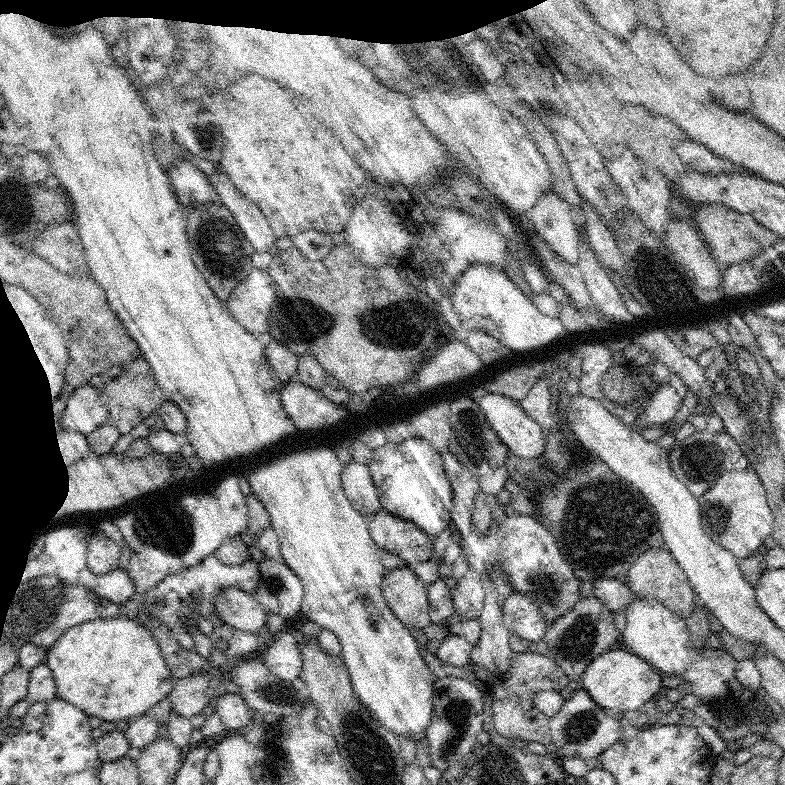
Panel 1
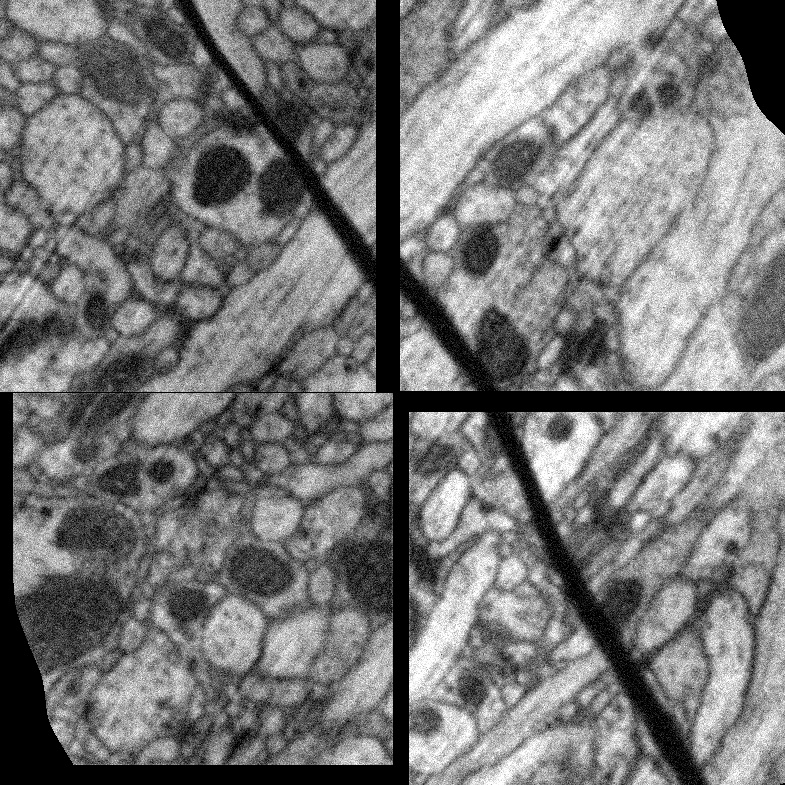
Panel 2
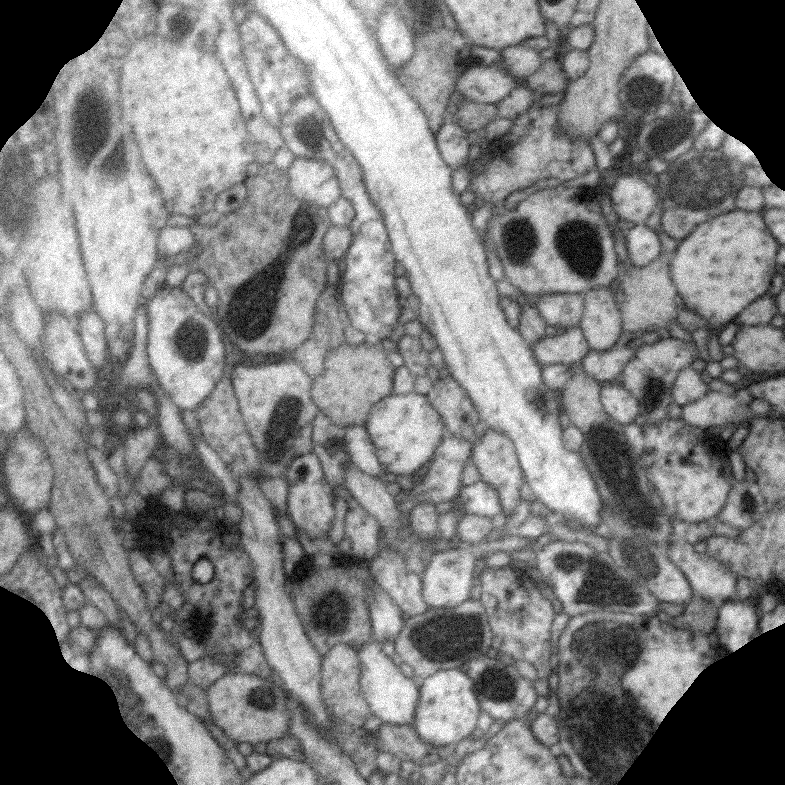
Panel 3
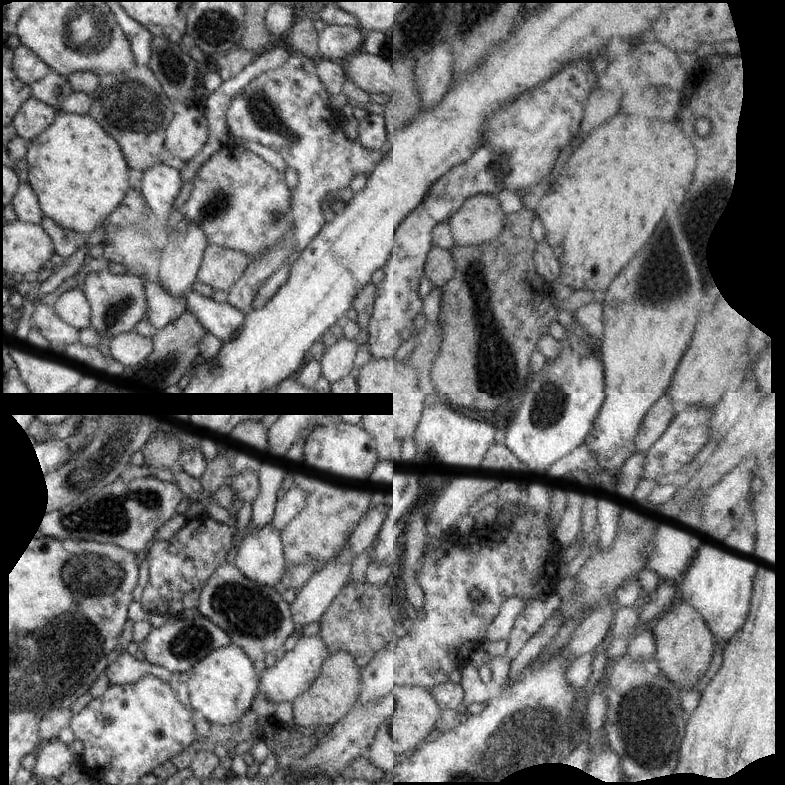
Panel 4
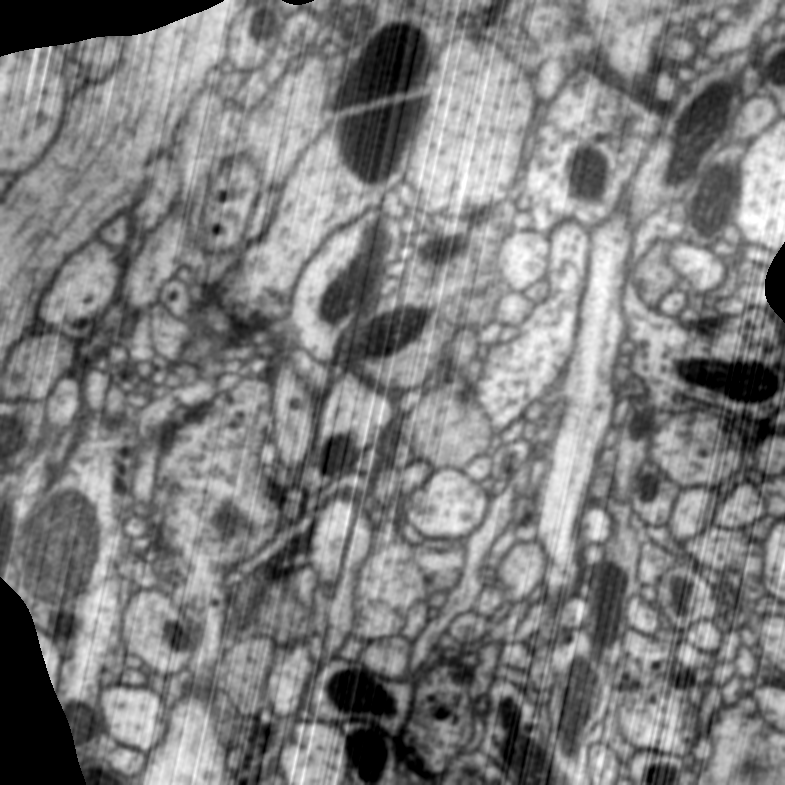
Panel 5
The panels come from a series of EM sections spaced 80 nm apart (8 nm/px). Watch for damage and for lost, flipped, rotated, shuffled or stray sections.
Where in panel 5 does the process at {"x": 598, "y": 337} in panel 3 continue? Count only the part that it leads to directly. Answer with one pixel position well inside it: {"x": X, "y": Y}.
{"x": 694, "y": 513}

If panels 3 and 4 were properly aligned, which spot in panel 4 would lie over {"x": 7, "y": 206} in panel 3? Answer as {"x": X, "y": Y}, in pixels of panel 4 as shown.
{"x": 761, "y": 340}

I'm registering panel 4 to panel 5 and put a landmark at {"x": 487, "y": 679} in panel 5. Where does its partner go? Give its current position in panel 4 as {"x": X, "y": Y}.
{"x": 188, "y": 496}

